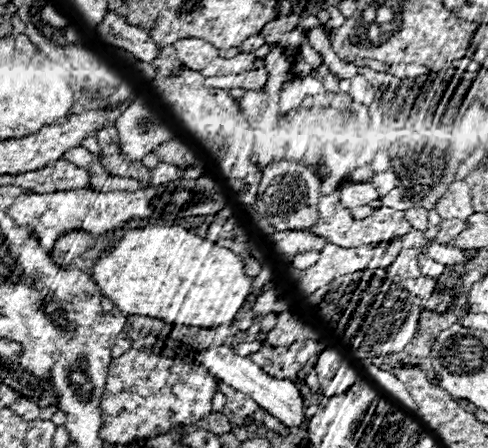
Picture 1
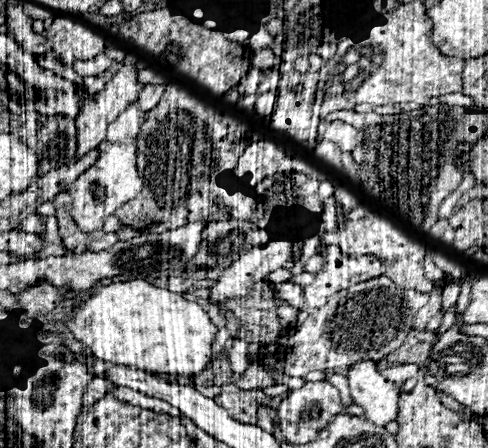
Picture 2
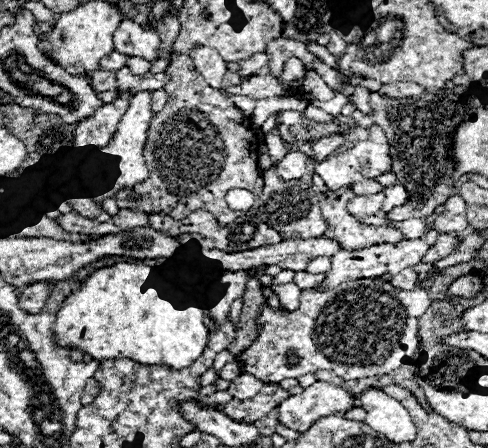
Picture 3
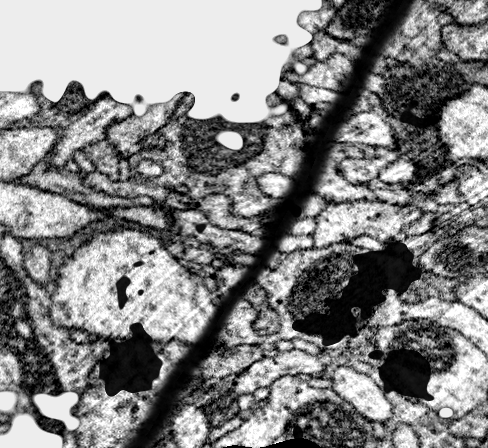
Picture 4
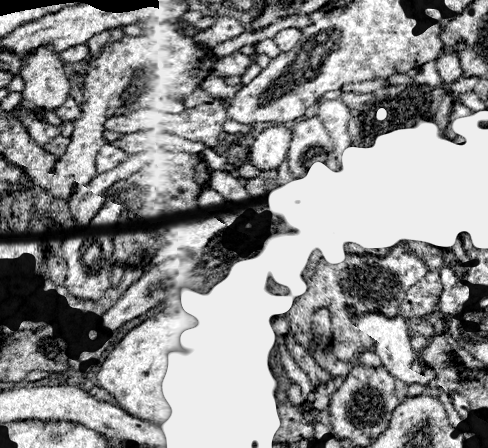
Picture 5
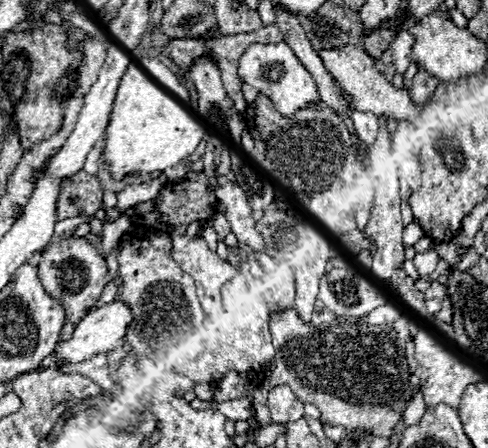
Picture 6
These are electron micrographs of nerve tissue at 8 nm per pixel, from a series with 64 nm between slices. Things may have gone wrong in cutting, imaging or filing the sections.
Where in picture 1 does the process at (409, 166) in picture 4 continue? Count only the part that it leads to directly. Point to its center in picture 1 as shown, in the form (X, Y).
(387, 181)

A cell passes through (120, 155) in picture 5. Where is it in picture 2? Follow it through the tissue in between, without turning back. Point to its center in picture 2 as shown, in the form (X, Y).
(149, 96)

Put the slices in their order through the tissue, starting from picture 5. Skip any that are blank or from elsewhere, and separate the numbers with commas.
5, 6, 2, 1, 3, 4

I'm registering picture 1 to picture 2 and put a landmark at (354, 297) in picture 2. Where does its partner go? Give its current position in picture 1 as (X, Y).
(342, 292)

